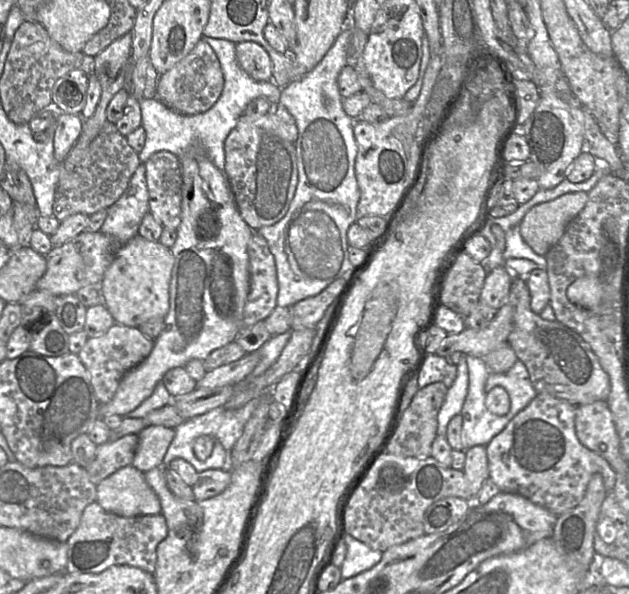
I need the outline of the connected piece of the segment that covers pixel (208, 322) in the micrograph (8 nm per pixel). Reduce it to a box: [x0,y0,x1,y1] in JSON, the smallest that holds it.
[99,154,253,418]

